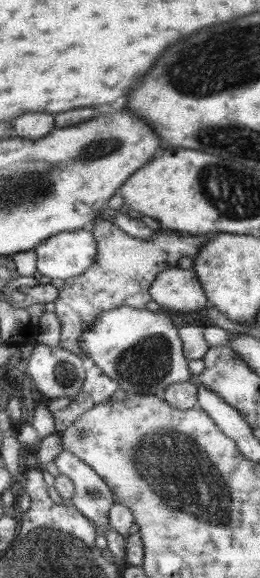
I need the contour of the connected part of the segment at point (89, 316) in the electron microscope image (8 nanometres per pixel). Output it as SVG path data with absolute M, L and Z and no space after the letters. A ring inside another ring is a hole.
M98 219L98 222L93 227L89 227L88 230L92 231L98 239L100 250L98 259L95 261L94 267L91 267L91 270L88 270L85 274L64 281L65 285L60 290L60 297L54 302L54 312L61 323L61 336L59 340L61 345L66 350L79 355L85 362L91 363L90 356L84 351L83 346L81 346L81 337L87 333L85 329L89 327L89 331L91 331L91 327L97 323L99 315L105 313L105 311L113 311L123 306L143 309L147 303L152 301L150 287L153 286L155 279L158 279L158 275L177 268L179 259L183 256L191 259L199 256L202 248L209 243L210 237L205 237L205 234L159 230L159 233L153 239L137 239L137 237L122 231L115 223L100 219Z

